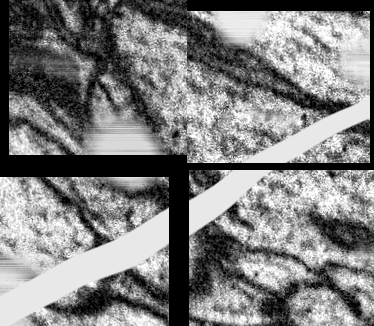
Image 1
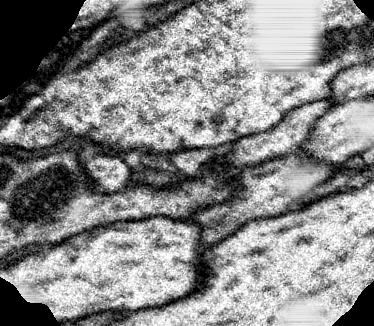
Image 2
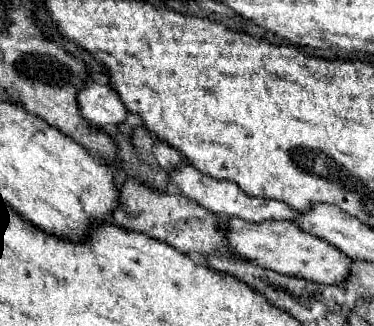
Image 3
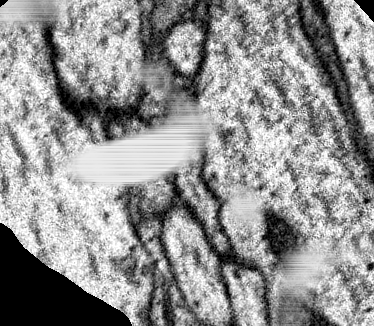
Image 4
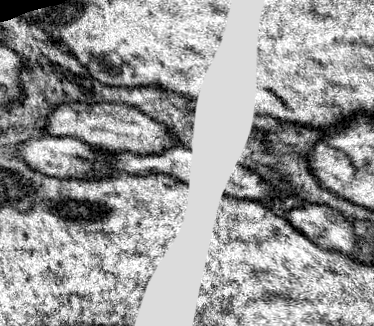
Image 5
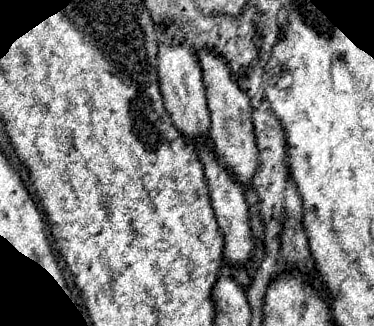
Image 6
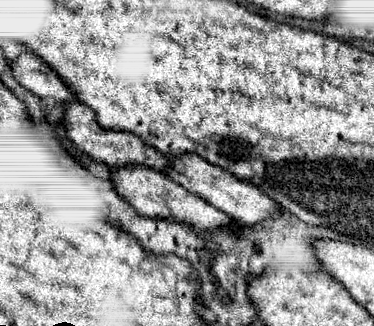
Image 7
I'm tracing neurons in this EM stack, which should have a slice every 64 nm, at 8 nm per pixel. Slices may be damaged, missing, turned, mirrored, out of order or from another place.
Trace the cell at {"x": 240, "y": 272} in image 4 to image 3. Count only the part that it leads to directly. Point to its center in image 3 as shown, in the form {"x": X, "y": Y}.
{"x": 325, "y": 222}

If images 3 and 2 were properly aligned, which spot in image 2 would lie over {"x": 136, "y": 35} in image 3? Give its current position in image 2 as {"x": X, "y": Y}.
{"x": 72, "y": 107}

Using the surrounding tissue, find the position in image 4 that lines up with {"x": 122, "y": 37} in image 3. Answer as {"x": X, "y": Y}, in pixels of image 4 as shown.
{"x": 256, "y": 25}

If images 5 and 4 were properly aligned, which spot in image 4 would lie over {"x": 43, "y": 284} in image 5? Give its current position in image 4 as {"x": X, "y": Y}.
{"x": 358, "y": 233}

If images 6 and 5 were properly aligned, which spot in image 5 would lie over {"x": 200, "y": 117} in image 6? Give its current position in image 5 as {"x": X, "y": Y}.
{"x": 118, "y": 154}

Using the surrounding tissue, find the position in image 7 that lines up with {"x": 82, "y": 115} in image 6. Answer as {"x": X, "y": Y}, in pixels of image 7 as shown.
{"x": 298, "y": 109}

